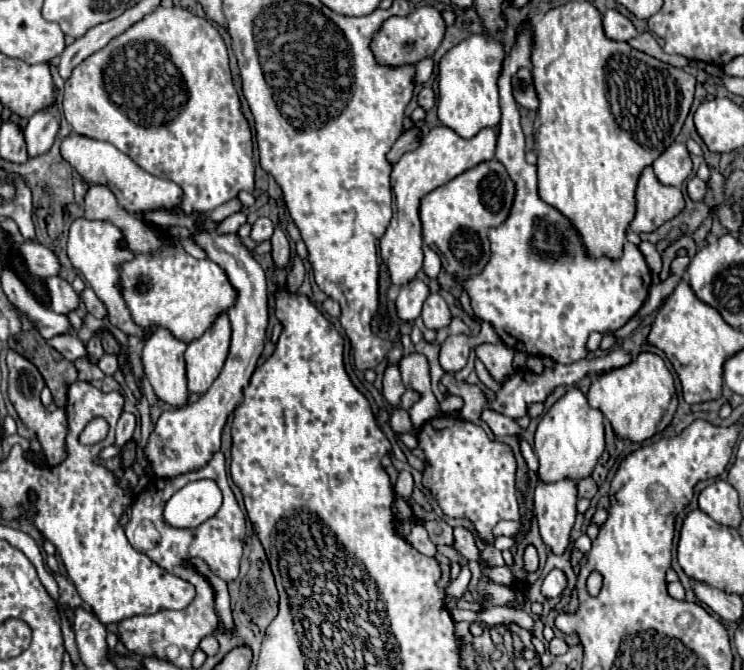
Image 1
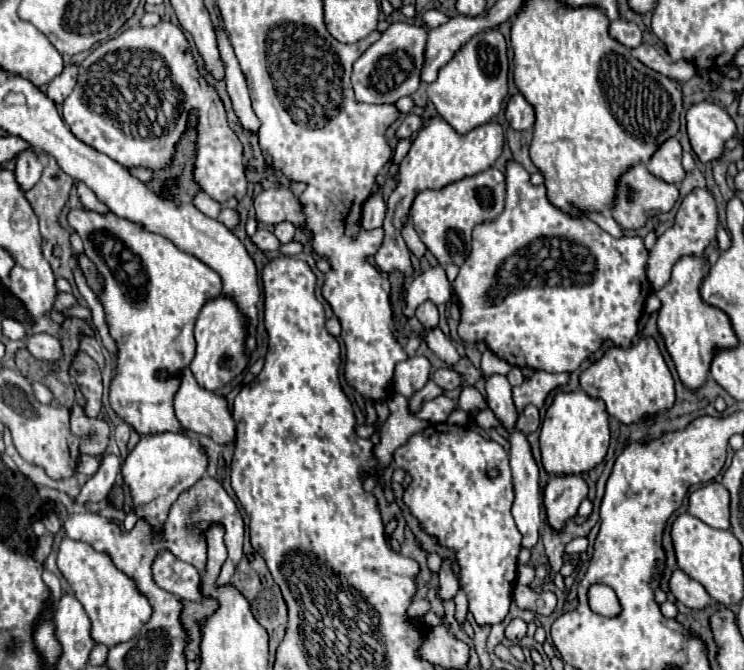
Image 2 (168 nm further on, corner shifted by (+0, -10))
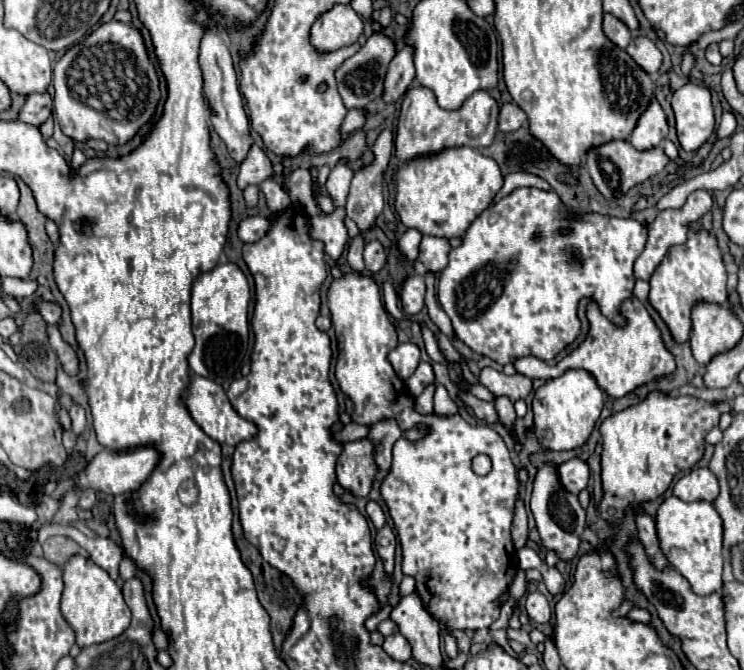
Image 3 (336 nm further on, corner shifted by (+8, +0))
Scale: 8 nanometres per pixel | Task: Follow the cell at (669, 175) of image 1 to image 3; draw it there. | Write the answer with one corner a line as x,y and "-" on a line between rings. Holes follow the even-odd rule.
653,102
653,106
649,106
649,110
645,110
645,114
641,116
641,122
637,122
629,142
641,152
659,148
663,146
667,132
669,132
669,126
667,126
665,112
657,102

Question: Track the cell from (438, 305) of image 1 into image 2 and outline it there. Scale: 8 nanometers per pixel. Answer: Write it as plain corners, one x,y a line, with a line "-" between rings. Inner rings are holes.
427,300
425,304
421,304
417,310
415,310
415,316
417,320
425,326
425,328
435,328
437,322
439,322
439,312
437,312
437,306

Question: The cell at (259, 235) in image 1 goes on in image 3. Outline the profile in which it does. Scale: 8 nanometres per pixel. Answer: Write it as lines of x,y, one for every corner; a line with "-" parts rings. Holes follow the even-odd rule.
249,216
249,218
241,220
241,224
239,224
239,238
243,242
257,242
269,232
269,228
271,228
271,220
269,218

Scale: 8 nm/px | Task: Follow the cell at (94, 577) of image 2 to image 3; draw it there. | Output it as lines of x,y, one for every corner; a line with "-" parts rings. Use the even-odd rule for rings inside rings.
73,554
63,566
63,582
65,590
61,598
61,612
75,630
77,644
81,648
111,640
129,628
131,610
123,600
119,584
109,576
107,570
97,566
91,558

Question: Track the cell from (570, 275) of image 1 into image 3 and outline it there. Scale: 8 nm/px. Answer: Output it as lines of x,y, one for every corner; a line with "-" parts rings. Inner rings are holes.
515,188
509,196
501,198
499,202
493,202
489,208
485,208
473,220
473,224
467,228
465,236
461,238
461,246
457,246
455,250
449,252
449,264
439,276
439,288
437,288
437,292
441,290
439,304
447,312
447,316
451,318
451,324
453,324
457,338
463,340
473,352
489,356
499,364
513,362
515,358
521,358
521,356
535,356
539,360
549,362
561,350
565,350
569,344
573,344
575,338
581,334
581,322
579,322
579,316
577,316
577,306
585,296
587,296
589,302
595,302
599,306
601,314
607,316
615,326
625,326
625,316
621,314
621,304
633,292
633,286
635,286
633,262
643,252
645,242
647,242
647,228
635,218
613,218
613,216
603,216
603,214
597,214
597,212
569,212
567,206
563,204
563,200
555,192
543,192
543,190
537,190
537,188

